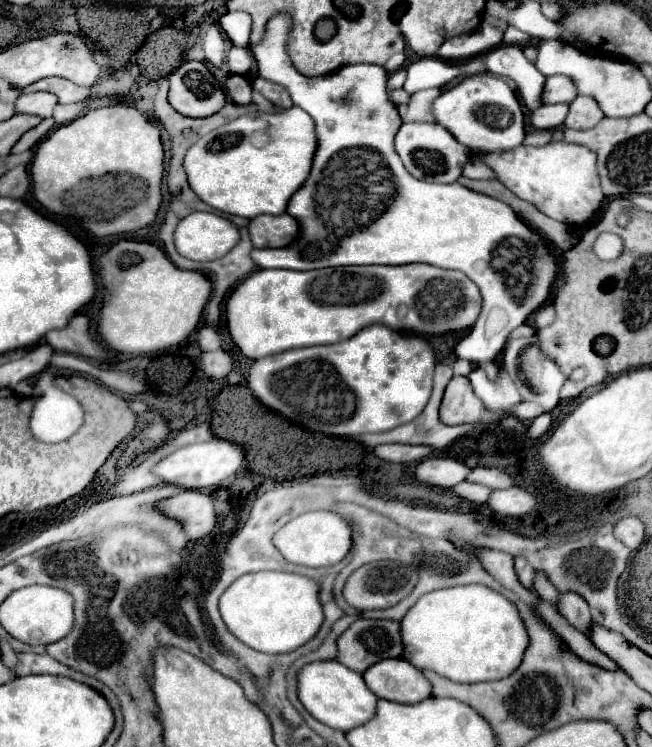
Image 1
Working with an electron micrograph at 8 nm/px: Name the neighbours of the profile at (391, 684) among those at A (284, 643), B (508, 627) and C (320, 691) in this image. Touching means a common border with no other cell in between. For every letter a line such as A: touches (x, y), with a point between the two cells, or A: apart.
A: apart
B: touches (412, 663)
C: touches (368, 688)

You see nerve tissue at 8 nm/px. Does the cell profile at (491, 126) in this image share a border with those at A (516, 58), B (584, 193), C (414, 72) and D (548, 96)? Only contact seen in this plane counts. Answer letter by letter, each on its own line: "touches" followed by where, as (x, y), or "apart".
A: touches (519, 97)
B: touches (496, 150)
C: touches (472, 75)
D: apart

